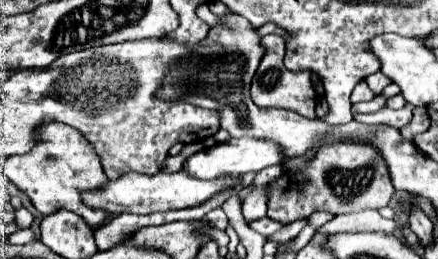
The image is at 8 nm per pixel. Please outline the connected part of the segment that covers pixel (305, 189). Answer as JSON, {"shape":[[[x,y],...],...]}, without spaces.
{"shape":[[[336,141],[320,147],[316,159],[308,163],[302,175],[284,173],[268,189],[268,217],[286,225],[310,217],[314,211],[332,211],[334,215],[356,213],[364,209],[386,207],[394,187],[380,153],[366,143]]]}

